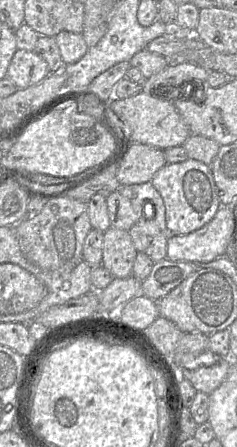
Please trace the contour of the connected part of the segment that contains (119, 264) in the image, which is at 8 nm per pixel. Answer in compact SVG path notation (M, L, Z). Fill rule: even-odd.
M110 227L104 232L102 265L114 278L132 275L137 252L129 231Z

